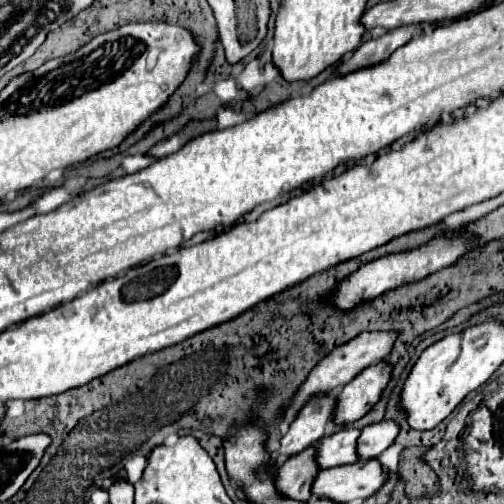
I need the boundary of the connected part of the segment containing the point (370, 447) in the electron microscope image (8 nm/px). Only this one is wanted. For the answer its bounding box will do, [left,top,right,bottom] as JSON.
[357,420,399,458]

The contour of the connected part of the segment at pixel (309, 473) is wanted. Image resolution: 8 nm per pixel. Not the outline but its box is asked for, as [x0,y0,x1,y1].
[277,444,319,500]

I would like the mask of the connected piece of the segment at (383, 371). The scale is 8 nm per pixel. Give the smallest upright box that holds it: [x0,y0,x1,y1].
[335,360,393,424]

